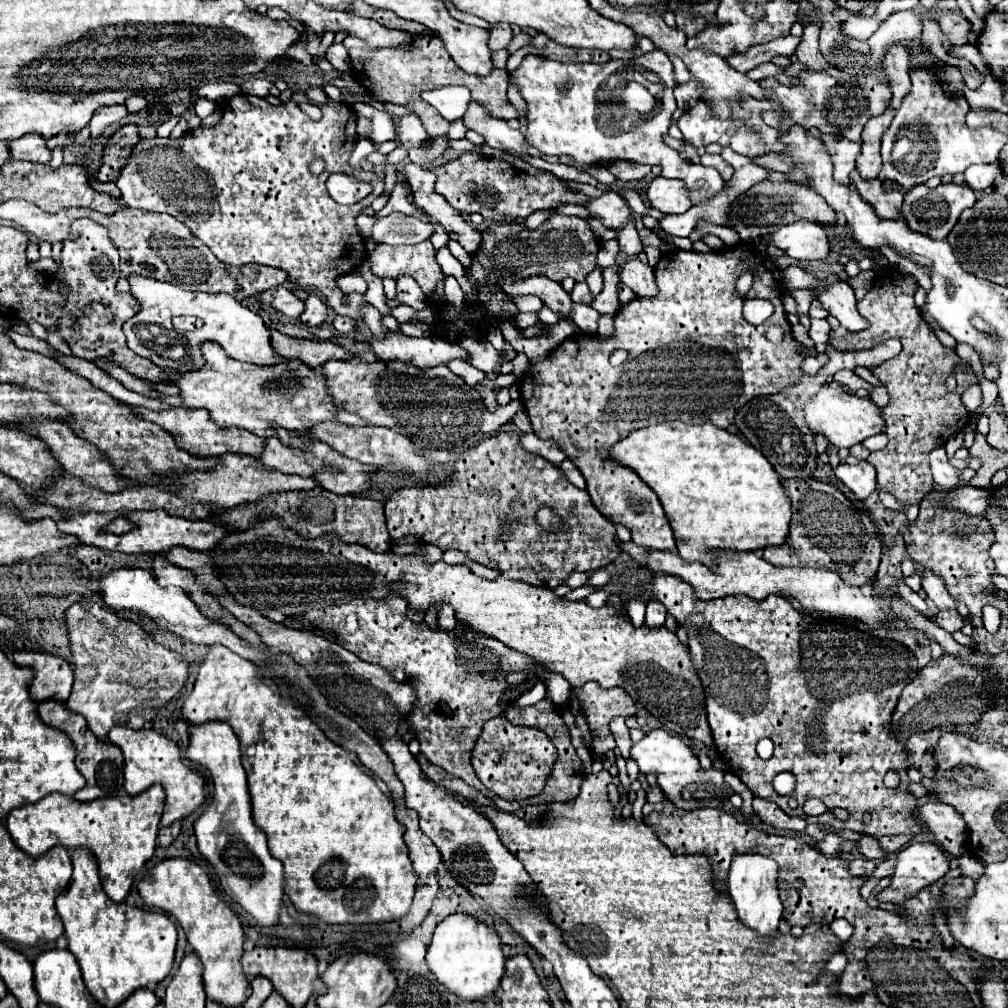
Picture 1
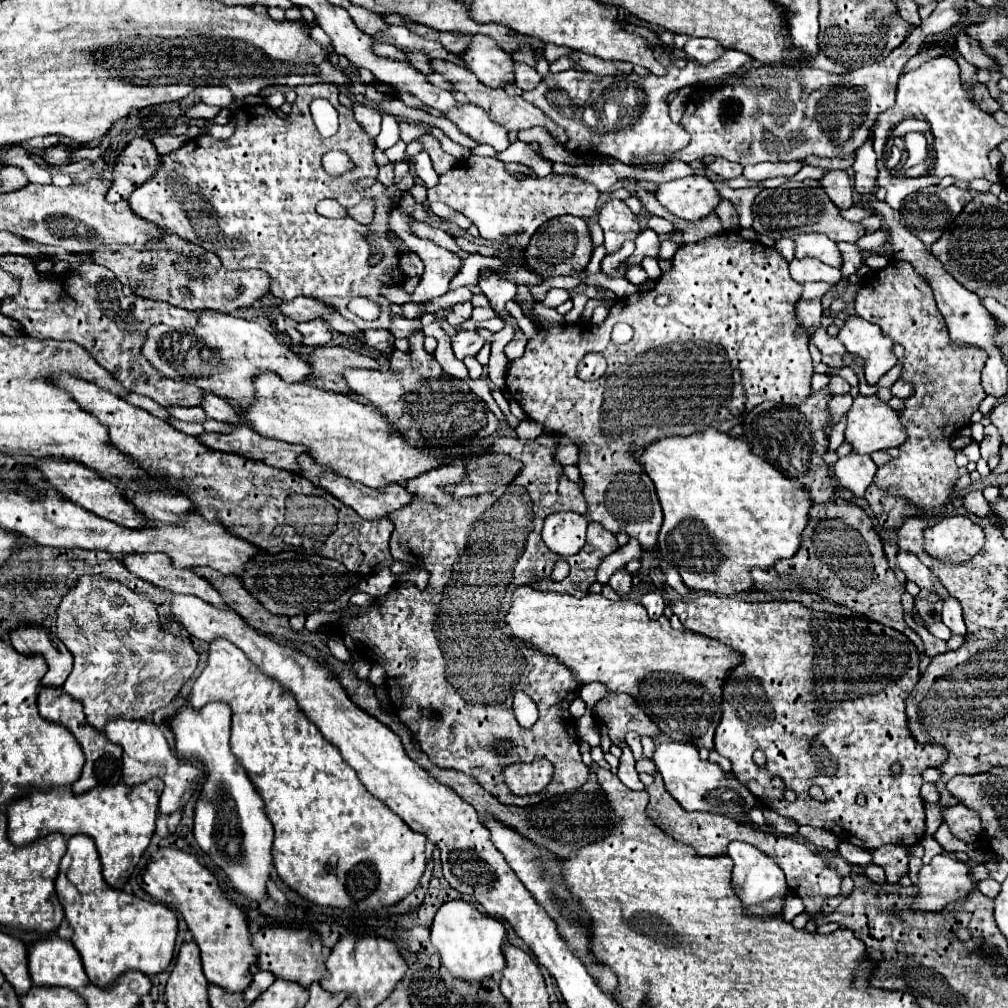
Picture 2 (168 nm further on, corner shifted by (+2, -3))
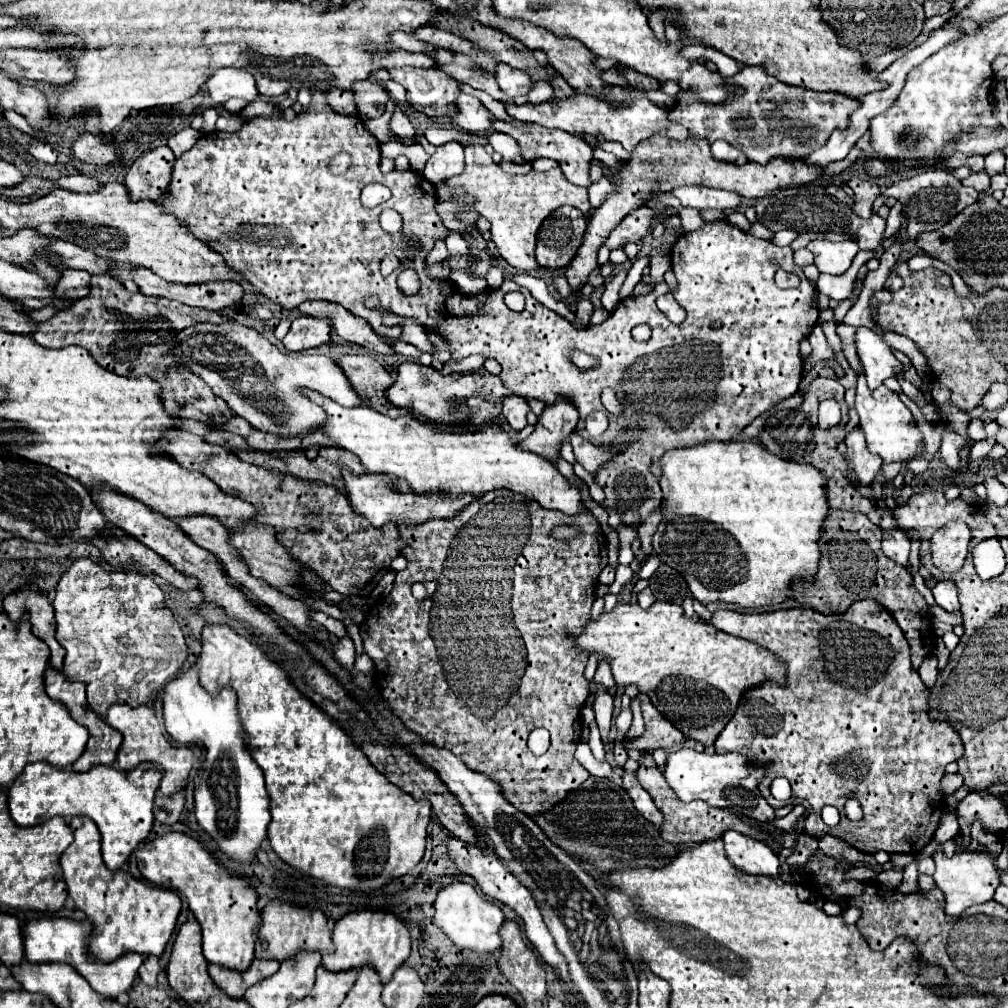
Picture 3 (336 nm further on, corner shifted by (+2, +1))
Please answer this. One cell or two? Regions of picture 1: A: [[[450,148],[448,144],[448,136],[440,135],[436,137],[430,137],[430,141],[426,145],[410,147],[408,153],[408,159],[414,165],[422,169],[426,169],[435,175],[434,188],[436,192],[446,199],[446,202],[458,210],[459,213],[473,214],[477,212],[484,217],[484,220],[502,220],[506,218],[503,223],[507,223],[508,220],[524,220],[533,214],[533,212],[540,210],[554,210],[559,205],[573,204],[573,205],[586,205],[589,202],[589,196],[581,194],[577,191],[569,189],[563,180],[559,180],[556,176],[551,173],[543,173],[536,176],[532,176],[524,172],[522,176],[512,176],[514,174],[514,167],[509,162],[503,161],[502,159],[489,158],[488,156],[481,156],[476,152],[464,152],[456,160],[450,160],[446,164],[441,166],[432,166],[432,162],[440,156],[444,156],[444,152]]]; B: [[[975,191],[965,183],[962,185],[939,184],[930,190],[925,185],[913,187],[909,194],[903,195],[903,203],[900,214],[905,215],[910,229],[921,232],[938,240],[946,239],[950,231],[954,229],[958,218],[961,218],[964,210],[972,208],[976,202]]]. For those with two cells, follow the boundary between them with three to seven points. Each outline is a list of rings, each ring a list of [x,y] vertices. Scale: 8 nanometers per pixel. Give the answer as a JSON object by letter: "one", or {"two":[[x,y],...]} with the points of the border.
{"A":"one","B":"one"}

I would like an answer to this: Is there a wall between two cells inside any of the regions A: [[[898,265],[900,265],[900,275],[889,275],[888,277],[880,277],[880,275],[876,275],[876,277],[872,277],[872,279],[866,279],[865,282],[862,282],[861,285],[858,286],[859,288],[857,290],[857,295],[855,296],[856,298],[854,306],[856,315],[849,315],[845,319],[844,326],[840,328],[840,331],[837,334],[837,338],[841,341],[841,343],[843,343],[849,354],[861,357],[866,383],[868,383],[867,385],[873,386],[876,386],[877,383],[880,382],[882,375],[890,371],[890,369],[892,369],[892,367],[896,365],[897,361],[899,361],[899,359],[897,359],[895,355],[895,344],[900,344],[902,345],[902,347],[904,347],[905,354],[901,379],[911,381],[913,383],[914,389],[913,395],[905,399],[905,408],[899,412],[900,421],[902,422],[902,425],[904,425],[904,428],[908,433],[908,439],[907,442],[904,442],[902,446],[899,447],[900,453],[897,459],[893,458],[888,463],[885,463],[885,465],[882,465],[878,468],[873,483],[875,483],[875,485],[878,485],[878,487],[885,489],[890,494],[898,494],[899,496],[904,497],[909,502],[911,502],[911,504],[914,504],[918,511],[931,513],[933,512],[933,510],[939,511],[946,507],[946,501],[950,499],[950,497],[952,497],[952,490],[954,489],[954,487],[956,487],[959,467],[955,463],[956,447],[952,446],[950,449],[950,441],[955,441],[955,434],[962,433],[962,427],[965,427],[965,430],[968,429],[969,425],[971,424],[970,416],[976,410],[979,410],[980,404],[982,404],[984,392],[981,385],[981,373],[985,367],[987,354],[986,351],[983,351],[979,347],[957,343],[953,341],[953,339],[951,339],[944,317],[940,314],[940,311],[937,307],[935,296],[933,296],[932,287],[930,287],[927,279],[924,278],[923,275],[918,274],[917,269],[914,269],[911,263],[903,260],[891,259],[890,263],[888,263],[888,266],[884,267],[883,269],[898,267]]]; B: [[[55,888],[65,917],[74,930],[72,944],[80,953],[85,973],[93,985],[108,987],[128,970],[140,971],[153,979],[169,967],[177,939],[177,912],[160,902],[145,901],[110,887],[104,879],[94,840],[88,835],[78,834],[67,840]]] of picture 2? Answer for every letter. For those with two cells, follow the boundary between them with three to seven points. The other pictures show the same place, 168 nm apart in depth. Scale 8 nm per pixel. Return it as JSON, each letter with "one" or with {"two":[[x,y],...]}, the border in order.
{"A":{"two":[[856,315],[875,323],[881,332],[895,343]]},"B":"one"}

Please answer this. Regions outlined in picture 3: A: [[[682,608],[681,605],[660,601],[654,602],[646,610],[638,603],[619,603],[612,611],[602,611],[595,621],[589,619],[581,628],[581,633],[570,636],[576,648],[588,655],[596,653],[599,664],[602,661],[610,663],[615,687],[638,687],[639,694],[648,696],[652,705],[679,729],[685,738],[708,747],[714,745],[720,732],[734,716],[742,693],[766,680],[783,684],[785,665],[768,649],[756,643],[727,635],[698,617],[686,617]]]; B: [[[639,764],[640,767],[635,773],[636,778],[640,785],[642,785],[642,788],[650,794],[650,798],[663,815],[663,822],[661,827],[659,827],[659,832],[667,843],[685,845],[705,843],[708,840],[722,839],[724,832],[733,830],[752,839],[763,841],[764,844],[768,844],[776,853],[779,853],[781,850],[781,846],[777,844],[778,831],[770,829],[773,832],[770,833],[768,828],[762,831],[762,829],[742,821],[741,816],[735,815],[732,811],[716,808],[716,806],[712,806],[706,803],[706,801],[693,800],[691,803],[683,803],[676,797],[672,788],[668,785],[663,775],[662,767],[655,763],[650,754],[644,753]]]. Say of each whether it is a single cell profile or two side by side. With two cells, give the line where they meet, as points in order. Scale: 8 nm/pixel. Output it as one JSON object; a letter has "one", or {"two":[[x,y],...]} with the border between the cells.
{"A":"one","B":"one"}

